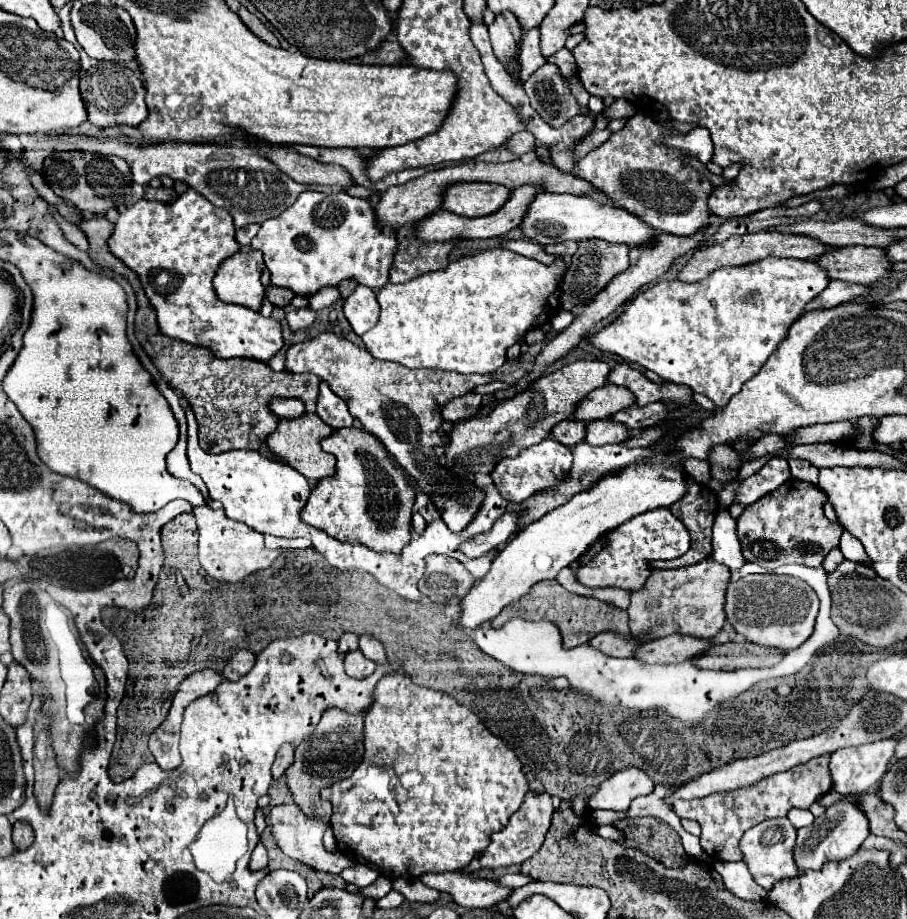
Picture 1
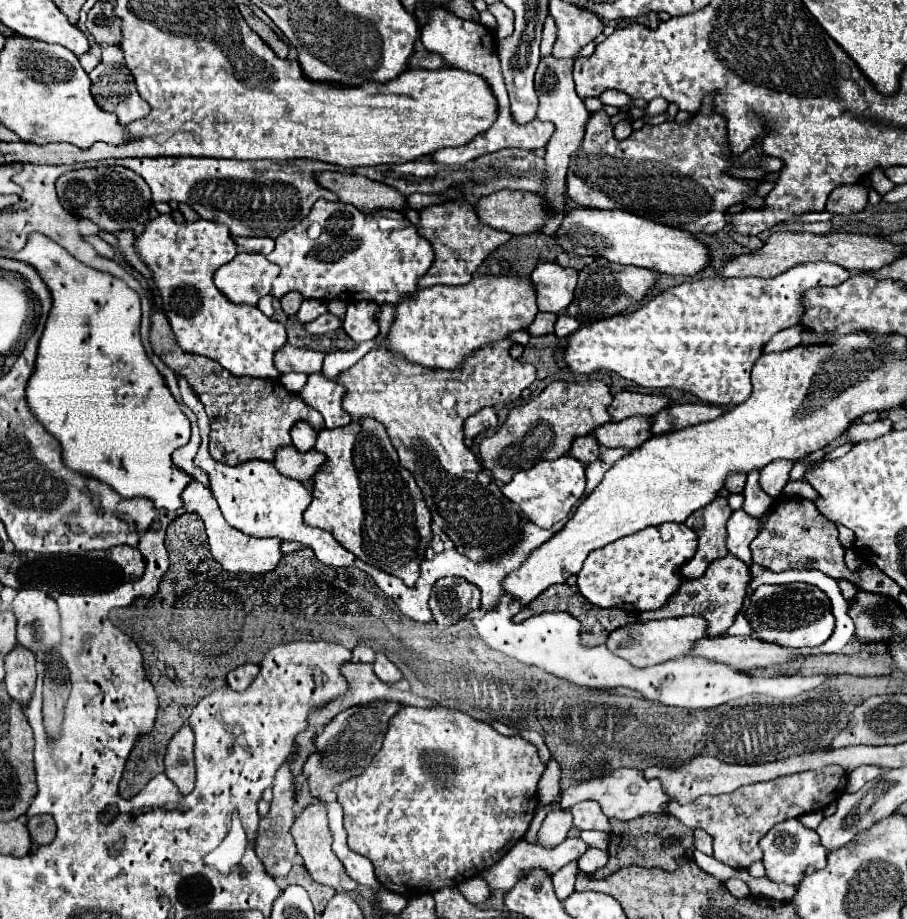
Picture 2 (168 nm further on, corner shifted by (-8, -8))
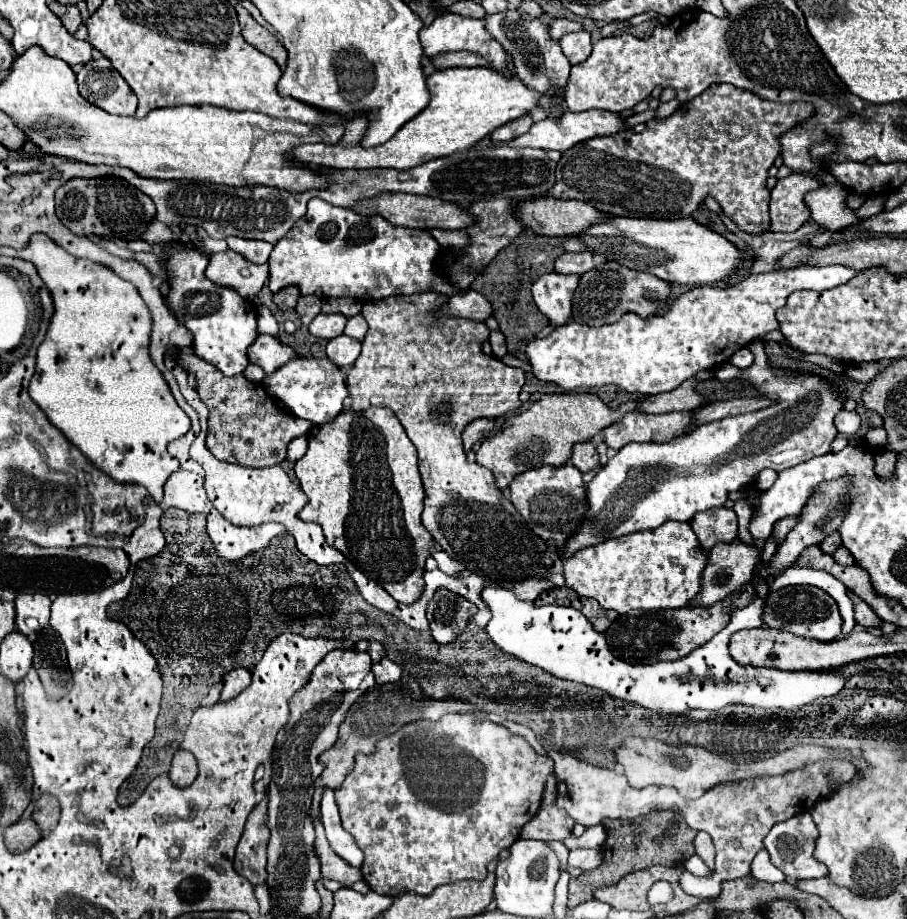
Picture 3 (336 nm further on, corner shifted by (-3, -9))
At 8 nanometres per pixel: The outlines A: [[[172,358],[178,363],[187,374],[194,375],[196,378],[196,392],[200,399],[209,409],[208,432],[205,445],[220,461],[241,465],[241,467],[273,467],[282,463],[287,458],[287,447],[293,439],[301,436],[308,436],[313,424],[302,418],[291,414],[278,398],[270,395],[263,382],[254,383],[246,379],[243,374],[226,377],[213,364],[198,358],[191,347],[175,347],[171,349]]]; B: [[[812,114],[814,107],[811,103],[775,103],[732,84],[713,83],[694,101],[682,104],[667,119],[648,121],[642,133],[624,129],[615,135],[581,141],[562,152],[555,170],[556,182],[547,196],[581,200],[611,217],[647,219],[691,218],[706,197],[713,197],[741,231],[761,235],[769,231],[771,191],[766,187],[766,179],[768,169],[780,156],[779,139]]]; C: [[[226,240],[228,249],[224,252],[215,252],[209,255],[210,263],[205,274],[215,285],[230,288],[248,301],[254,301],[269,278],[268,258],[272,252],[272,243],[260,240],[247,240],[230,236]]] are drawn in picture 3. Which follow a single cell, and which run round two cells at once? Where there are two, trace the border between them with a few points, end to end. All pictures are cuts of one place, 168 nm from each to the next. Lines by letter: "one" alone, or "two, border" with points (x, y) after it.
A: one
B: one
C: two, border (228, 248), (241, 254), (248, 261), (266, 263)

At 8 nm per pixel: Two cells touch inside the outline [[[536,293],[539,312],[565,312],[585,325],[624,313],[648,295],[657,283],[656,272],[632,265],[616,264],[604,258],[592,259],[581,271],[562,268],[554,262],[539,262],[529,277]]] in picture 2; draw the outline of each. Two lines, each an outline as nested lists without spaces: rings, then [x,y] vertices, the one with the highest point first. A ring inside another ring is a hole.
[[[604,258],[592,259],[583,270],[578,271],[578,281],[573,301],[564,310],[566,314],[585,325],[598,320],[604,320],[616,314],[624,313],[648,295],[657,283],[656,272],[632,265],[616,264]]]
[[[539,262],[529,277],[536,293],[539,312],[560,314],[571,304],[578,271],[554,262]]]

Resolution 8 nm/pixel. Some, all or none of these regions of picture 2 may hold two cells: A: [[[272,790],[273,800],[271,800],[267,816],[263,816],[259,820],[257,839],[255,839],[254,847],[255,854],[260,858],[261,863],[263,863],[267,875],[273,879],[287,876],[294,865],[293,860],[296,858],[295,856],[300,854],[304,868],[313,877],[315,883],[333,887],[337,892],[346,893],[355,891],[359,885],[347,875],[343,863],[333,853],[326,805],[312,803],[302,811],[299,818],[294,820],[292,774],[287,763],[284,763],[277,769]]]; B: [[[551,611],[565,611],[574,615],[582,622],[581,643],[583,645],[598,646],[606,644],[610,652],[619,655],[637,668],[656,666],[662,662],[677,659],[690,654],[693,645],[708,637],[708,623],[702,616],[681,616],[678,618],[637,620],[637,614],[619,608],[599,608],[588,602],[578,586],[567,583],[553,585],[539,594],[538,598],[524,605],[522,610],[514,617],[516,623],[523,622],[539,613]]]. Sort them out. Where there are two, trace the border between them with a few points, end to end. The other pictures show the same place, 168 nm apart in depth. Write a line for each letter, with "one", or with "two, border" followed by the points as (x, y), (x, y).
A: two, border (294, 820), (290, 831), (298, 853)
B: two, border (637, 620), (617, 627), (606, 638), (606, 643)

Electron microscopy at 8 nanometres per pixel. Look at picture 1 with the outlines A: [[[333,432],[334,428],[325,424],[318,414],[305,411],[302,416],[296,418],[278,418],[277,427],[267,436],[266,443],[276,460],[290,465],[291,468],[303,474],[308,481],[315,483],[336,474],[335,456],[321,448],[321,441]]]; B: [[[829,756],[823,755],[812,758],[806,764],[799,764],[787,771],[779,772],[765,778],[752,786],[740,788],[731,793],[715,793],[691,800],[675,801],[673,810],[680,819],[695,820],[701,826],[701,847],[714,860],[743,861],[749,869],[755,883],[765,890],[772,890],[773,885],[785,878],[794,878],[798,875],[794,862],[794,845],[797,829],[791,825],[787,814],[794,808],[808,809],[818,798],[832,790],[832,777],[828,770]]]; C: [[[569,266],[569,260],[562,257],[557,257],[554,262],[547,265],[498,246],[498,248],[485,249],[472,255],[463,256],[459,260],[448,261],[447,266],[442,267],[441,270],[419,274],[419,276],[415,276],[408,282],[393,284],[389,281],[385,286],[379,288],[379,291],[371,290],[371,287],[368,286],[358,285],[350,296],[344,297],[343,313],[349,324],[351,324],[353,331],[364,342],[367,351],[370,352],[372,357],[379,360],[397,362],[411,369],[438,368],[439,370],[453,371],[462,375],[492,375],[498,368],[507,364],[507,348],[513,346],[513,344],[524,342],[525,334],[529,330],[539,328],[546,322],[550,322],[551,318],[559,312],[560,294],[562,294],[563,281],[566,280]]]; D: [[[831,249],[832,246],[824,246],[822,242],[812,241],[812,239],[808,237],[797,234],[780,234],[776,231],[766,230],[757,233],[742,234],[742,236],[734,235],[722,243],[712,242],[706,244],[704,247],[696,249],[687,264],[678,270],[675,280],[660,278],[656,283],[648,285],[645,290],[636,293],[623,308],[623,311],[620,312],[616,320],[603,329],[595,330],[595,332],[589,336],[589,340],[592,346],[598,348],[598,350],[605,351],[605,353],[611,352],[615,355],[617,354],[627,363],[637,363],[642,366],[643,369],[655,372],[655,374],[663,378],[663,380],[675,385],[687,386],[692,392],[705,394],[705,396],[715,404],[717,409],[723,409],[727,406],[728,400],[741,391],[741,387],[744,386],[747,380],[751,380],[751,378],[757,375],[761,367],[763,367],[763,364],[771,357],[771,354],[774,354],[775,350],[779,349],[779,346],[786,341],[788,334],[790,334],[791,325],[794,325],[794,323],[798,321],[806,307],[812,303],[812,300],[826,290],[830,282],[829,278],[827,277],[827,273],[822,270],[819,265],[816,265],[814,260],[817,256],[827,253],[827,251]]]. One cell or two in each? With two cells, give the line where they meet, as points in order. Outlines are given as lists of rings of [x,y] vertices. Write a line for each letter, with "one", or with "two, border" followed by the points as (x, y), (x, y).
A: one
B: two, border (786, 817), (768, 818), (752, 825), (739, 838), (738, 848), (741, 852), (742, 860)
C: two, border (376, 291), (375, 297), (379, 307), (377, 319), (359, 336)
D: two, border (813, 261), (767, 256), (738, 266), (720, 267), (696, 281), (675, 279)

